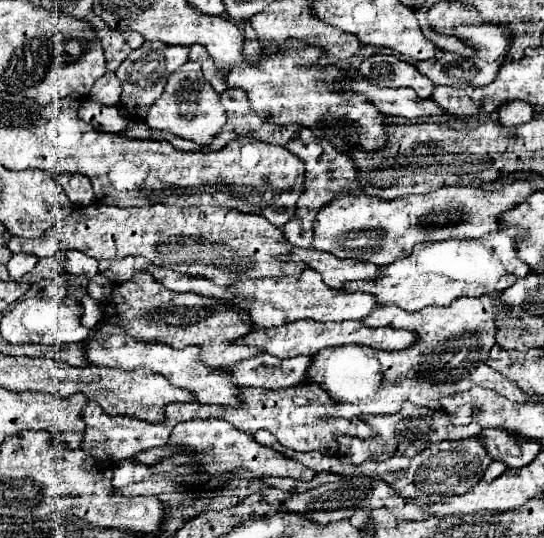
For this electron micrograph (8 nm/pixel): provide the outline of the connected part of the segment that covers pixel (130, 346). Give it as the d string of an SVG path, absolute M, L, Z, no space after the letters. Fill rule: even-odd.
M94 330L88 336L88 344L90 348L86 348L86 352L90 352L90 362L94 362L94 366L116 366L116 368L126 368L126 370L134 370L134 368L148 368L156 374L162 374L164 378L168 378L168 382L172 386L178 388L186 388L190 392L194 392L196 400L202 404L224 404L224 406L238 406L238 396L236 396L236 386L230 384L230 374L226 370L214 370L210 366L204 366L198 360L200 354L200 346L188 346L184 350L176 350L170 348L166 344L154 344L154 342L138 342L130 336L106 336L100 334L98 330Z

